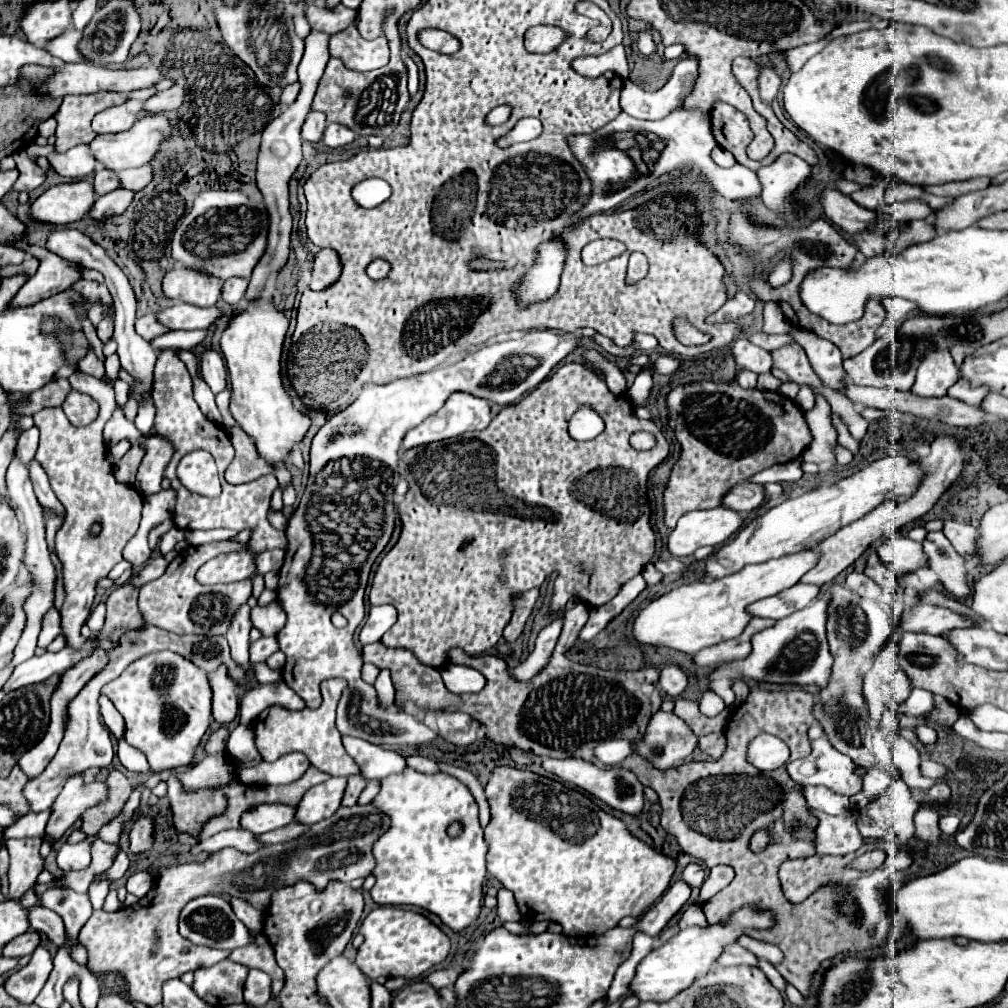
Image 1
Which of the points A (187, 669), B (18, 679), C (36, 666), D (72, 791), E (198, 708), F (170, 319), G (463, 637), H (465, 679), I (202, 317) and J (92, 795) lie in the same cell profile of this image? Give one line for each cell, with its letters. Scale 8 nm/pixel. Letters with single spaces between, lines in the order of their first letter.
A E
B C
D J
F I
G
H

